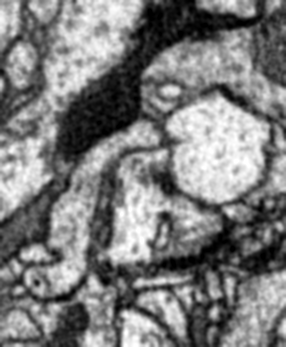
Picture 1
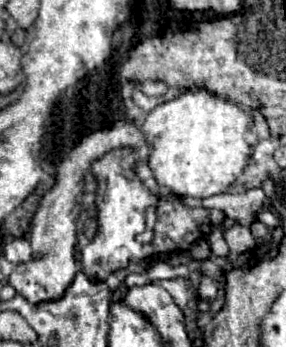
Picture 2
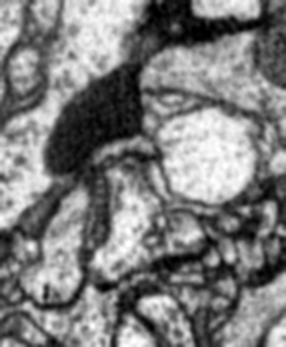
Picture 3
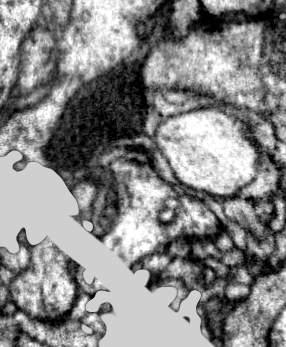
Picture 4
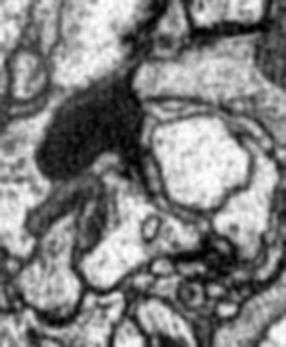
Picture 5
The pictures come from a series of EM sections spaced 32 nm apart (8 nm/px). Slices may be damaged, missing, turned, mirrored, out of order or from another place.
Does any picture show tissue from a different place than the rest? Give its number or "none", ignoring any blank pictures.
none

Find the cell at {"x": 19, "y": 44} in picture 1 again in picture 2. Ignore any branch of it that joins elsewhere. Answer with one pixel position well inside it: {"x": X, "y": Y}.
{"x": 4, "y": 69}

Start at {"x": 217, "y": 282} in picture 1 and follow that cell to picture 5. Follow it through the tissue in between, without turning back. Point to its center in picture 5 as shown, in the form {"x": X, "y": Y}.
{"x": 225, "y": 310}

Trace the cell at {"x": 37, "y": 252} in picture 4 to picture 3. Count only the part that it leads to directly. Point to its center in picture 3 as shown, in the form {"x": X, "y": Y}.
{"x": 55, "y": 280}

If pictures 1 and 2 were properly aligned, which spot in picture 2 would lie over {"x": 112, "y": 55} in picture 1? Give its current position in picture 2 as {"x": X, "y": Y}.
{"x": 93, "y": 51}

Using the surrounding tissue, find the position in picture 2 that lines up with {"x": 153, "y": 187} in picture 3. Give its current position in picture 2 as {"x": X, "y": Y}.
{"x": 139, "y": 182}

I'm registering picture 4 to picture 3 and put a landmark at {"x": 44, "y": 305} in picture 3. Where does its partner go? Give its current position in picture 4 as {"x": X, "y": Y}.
{"x": 37, "y": 313}

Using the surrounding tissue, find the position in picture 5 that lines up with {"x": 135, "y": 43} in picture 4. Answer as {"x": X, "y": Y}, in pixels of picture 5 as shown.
{"x": 125, "y": 55}

